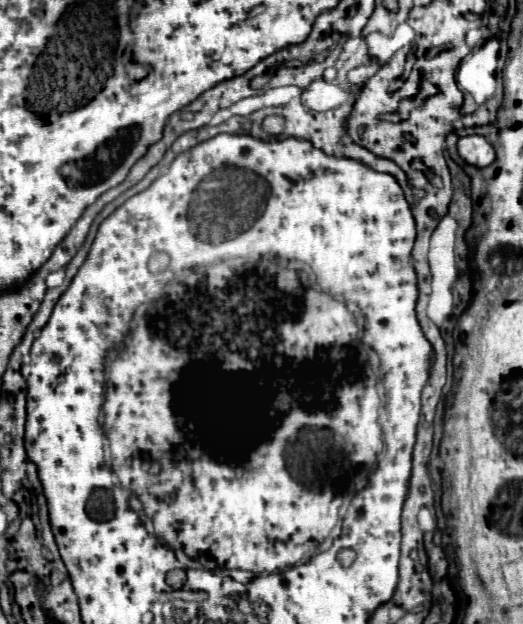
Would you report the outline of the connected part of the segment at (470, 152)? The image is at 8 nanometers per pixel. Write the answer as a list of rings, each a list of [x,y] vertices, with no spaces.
[[[464,136],[458,140],[458,154],[472,166],[484,168],[490,166],[496,158],[494,148],[490,146],[490,142],[484,136]]]

